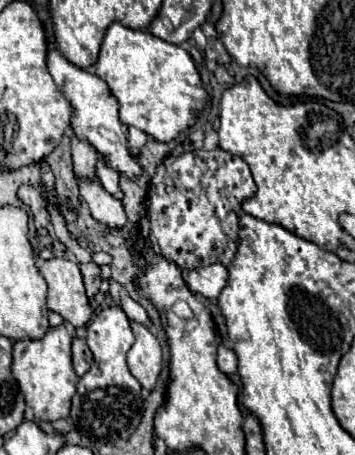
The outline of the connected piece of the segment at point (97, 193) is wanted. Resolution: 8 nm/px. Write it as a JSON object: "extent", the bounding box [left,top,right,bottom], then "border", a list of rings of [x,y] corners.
{"extent":[77,178,125,228],"border":[[[77,178],[79,180],[79,192],[89,204],[89,210],[95,220],[111,226],[111,228],[121,228],[125,224],[125,212],[121,200],[113,200],[105,188],[101,188],[101,182],[97,178]]]}

